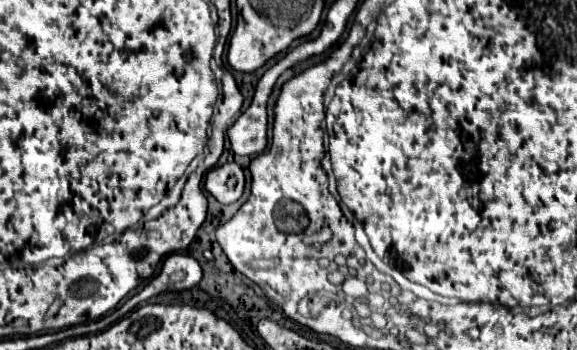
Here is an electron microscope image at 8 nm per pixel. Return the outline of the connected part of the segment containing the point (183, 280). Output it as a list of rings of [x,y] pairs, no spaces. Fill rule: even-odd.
[[[172,253],[164,259],[160,273],[146,285],[146,289],[142,289],[136,297],[128,299],[125,307],[125,316],[130,313],[136,305],[144,303],[146,299],[158,295],[160,291],[182,291],[182,289],[190,289],[194,285],[198,285],[202,279],[202,267],[198,265],[198,261],[190,255],[180,255],[180,253]]]

